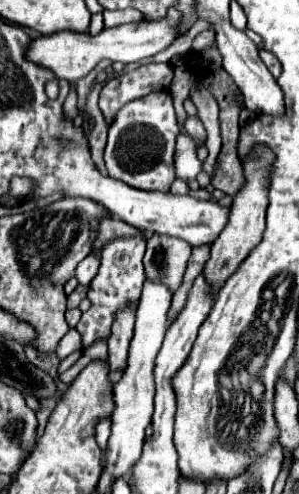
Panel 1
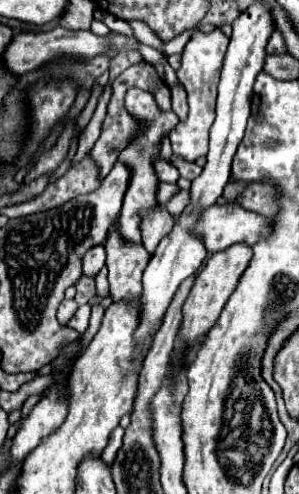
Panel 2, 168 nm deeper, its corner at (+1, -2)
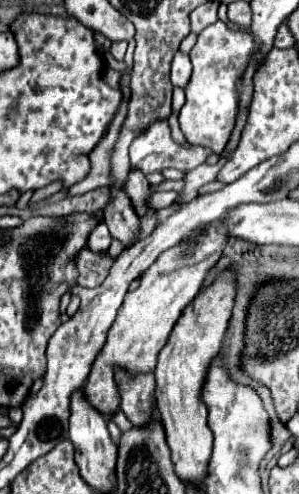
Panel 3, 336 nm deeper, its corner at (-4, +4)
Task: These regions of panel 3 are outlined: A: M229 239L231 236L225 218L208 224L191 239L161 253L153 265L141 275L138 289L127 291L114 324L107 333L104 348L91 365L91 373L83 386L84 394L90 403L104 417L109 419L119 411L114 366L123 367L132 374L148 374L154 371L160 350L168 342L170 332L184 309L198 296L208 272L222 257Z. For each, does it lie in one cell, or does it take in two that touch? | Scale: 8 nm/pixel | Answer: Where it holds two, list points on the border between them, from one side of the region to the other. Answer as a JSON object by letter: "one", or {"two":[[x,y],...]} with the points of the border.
{"A":"one"}

